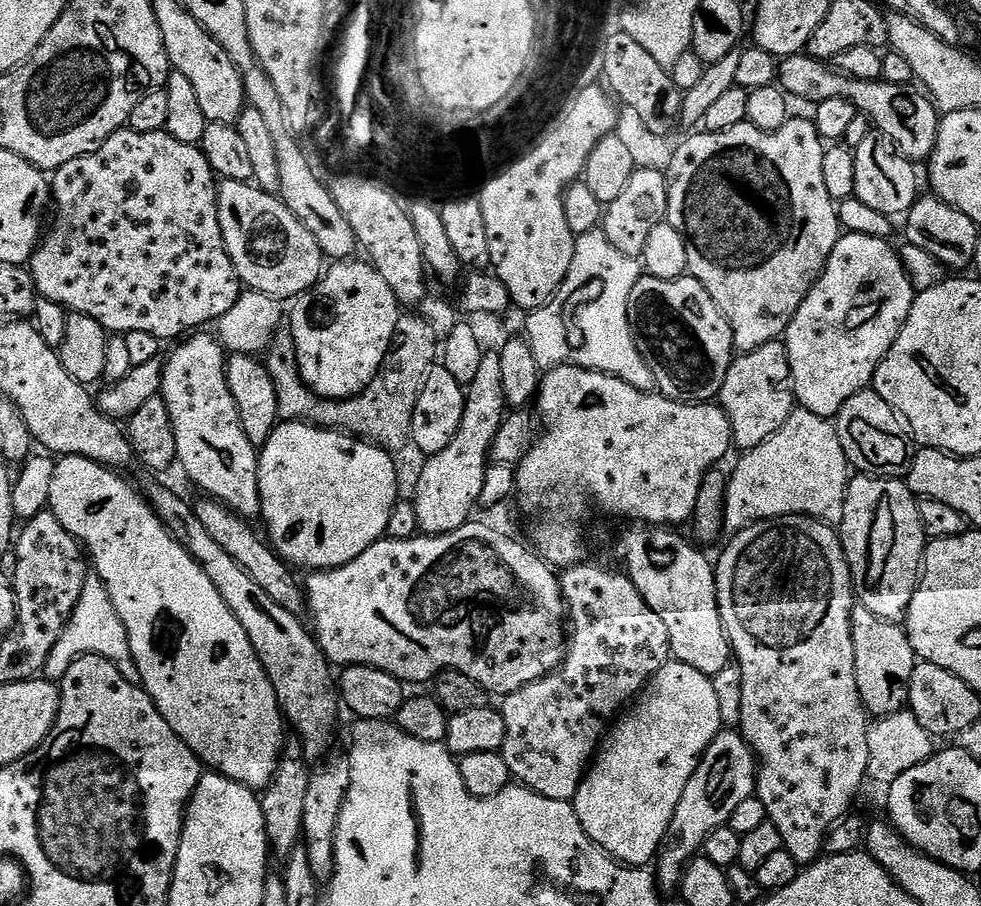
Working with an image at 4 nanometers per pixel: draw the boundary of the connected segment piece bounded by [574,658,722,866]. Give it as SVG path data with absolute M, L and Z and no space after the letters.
M669 659L662 670L652 676L635 703L611 725L585 772L574 801L582 830L613 860L625 866L651 865L668 834L674 810L678 810L678 802L682 802L686 782L690 782L704 751L720 731L718 694L714 694L712 677L702 674L702 670L694 670L694 666L686 666L681 660Z

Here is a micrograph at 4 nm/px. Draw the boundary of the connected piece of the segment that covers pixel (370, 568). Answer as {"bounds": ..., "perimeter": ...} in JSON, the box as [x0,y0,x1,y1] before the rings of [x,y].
{"bounds":[302,523,566,698],"perimeter":[[[476,523],[463,524],[458,530],[441,536],[418,534],[413,540],[385,538],[370,546],[370,550],[358,554],[358,558],[354,558],[354,562],[346,566],[313,571],[309,575],[312,577],[306,582],[303,581],[302,591],[306,597],[306,608],[310,616],[312,612],[311,627],[314,629],[316,643],[320,645],[320,651],[327,658],[329,665],[340,664],[339,666],[344,668],[354,666],[377,668],[409,685],[420,684],[423,680],[435,681],[442,672],[461,672],[466,674],[466,678],[474,678],[474,682],[478,682],[488,693],[496,695],[497,692],[497,697],[500,698],[518,691],[525,684],[533,684],[536,680],[541,680],[549,672],[556,671],[563,664],[566,651],[566,609],[564,595],[560,593],[557,573],[553,571],[548,561],[537,555],[531,547],[523,548],[518,541],[511,540],[506,533],[499,532],[488,524]]]}

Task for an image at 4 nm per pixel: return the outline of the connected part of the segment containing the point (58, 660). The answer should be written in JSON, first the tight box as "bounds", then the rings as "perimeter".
{"bounds":[43,574,140,684],"perimeter":[[[92,574],[84,584],[82,598],[78,598],[78,606],[66,626],[66,630],[58,638],[54,650],[50,650],[50,658],[46,662],[43,675],[53,682],[63,680],[66,670],[78,658],[83,656],[101,656],[112,664],[117,664],[120,672],[131,684],[140,684],[138,666],[134,666],[134,658],[130,654],[130,642],[126,634],[126,626],[118,618],[114,606],[110,602],[108,587],[100,577]]]}

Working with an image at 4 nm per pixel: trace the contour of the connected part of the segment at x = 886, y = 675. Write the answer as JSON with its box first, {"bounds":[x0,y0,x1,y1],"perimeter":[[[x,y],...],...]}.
{"bounds":[852,606,918,718],"perimeter":[[[856,606],[852,609],[852,637],[858,694],[869,717],[883,718],[905,711],[910,694],[910,678],[914,678],[918,663],[907,631],[899,623],[883,620],[871,610]]]}

